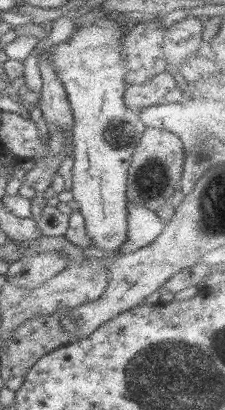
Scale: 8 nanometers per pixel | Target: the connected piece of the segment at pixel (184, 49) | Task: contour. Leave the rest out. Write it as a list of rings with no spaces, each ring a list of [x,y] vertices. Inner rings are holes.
[[[187,16],[178,23],[164,28],[162,50],[167,65],[179,66],[187,60],[203,38],[202,23],[197,17]]]

